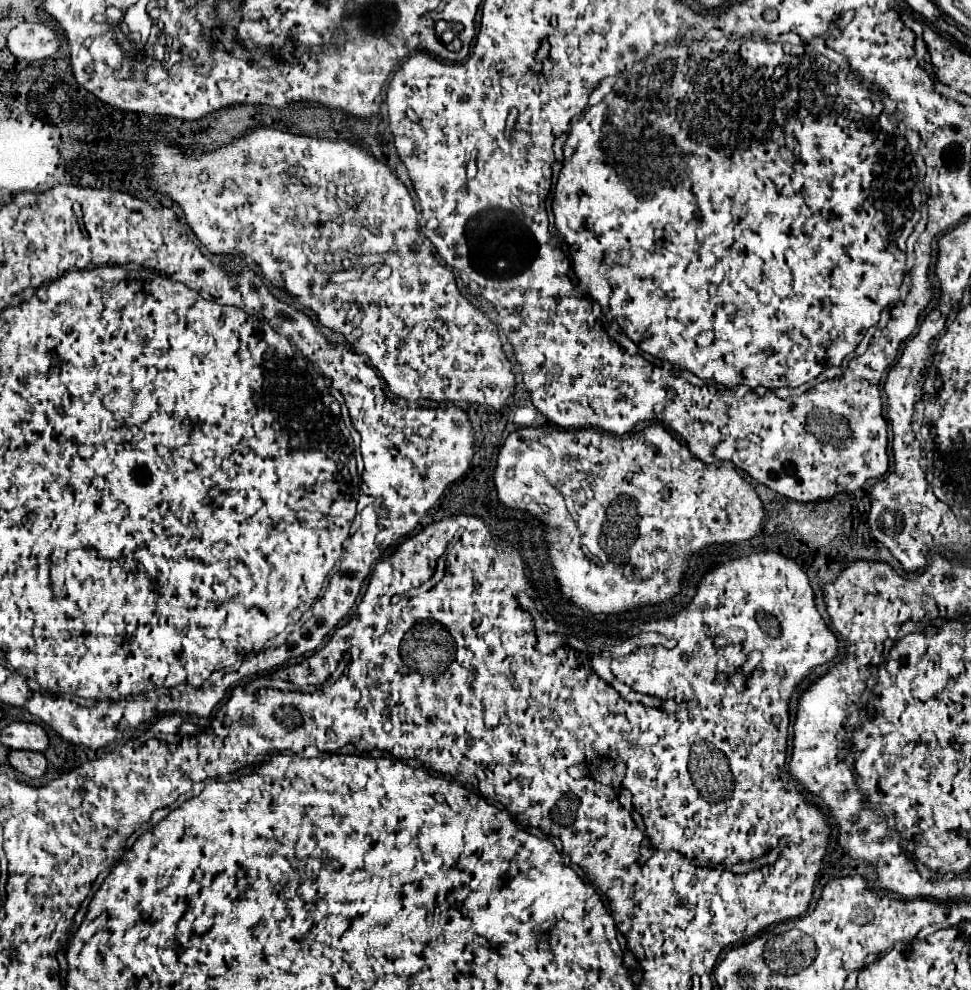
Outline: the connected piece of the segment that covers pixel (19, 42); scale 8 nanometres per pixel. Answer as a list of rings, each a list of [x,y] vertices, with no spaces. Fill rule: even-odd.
[[[23,22],[11,30],[7,46],[17,58],[33,62],[51,58],[59,50],[59,38],[43,24]]]

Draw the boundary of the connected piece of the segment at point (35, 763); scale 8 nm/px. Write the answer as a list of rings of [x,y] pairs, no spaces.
[[[11,750],[9,764],[31,778],[41,778],[47,770],[47,760],[41,752],[27,752],[27,750]]]

